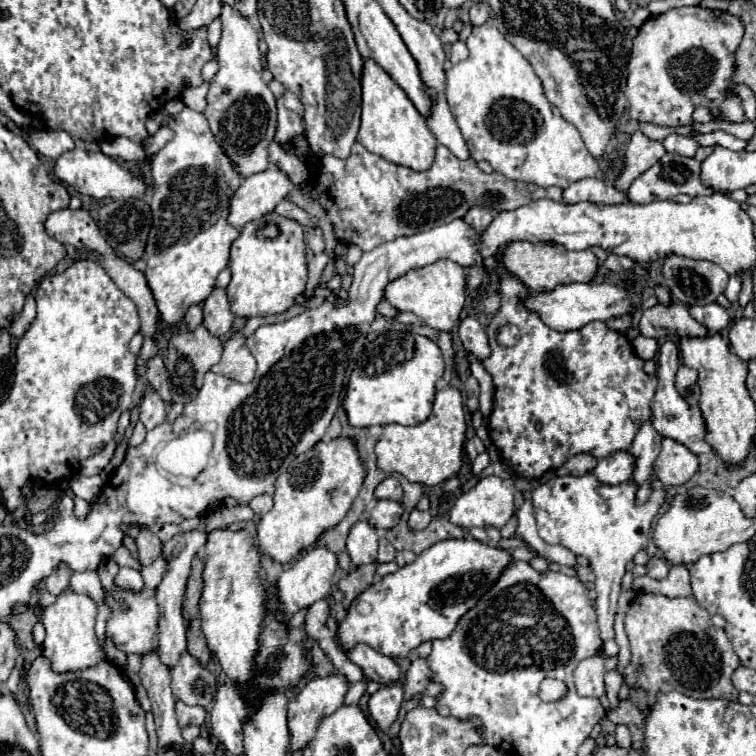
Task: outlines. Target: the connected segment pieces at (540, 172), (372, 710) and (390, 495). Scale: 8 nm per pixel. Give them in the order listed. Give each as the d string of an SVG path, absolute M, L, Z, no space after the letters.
M490 17L484 25L472 27L466 45L470 49L468 59L448 69L446 81L448 81L448 103L452 105L452 113L456 117L456 123L460 125L460 131L464 133L472 159L488 161L498 173L506 175L508 179L526 181L540 187L556 185L560 189L566 189L568 185L584 177L596 177L600 165L588 153L578 129L560 115L552 113L552 105L544 95L540 77L534 73L532 65L522 57L522 53L504 39L504 35L496 27L496 19Z
M392 685L392 687L382 687L368 699L368 713L370 719L382 729L388 731L390 725L396 721L400 705L402 705L402 687Z
M388 477L384 479L378 487L376 487L376 493L374 493L376 499L390 499L390 501L400 501L402 499L402 487L398 483L398 479L394 477Z

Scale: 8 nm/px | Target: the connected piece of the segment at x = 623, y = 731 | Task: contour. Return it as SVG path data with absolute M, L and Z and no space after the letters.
M618 725L618 727L616 727L616 745L618 745L618 747L632 747L630 729L628 729L626 725Z

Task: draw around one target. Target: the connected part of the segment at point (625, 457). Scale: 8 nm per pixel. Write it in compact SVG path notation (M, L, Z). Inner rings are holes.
M616 451L598 461L592 469L592 475L602 485L620 485L626 483L632 475L632 455L628 451Z

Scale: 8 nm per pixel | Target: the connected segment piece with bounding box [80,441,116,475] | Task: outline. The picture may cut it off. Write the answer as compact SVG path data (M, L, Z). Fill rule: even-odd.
M112 441L112 443L108 443L108 445L98 453L98 455L88 457L88 461L84 461L80 473L82 473L82 475L98 475L98 473L108 465L108 461L112 459L114 449L116 449L116 443Z

